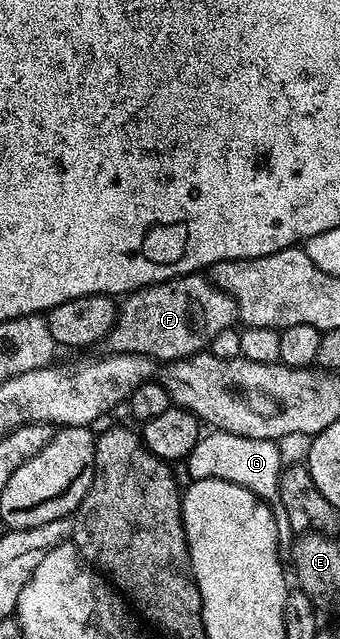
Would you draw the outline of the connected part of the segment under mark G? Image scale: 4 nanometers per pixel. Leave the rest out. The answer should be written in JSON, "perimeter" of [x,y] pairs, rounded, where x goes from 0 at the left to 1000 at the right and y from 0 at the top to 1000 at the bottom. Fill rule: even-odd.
{"perimeter":[[[609,673],[585,687],[565,709],[547,714],[541,729],[562,751],[644,750],[682,753],[682,759],[706,759],[729,765],[756,781],[794,790],[809,812],[838,814],[835,790],[818,781],[818,761],[829,745],[835,720],[829,706],[803,687],[756,687],[753,684],[706,684],[668,674]]]}

